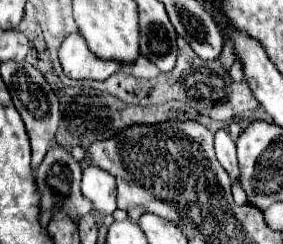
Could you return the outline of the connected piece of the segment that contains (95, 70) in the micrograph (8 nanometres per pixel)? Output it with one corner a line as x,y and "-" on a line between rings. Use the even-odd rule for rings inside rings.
69,34
61,48
59,48
59,60
63,66
63,72
69,78
81,80
107,80
117,70
121,70
121,64
115,64
115,60
99,60
85,44
81,34

